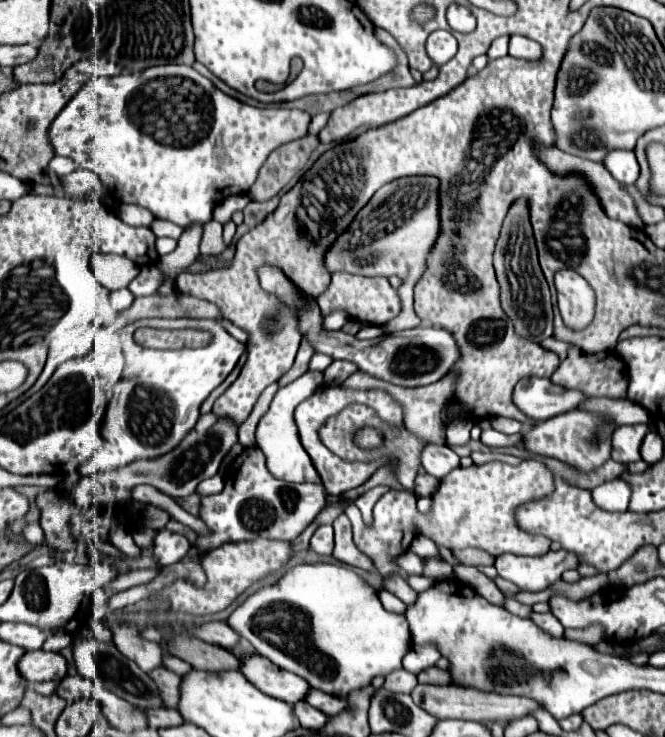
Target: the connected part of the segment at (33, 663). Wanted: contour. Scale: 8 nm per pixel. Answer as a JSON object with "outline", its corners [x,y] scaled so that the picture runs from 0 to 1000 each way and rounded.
{"outline":[[[69,882],[39,885],[27,901],[30,915],[42,925],[66,925],[66,923],[93,923],[102,917],[102,898],[96,890]]]}

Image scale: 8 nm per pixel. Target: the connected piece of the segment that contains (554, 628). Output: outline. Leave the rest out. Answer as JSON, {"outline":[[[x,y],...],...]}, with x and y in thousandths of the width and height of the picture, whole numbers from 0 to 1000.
{"outline":[[[800,833],[800,844],[815,852],[818,858],[824,858],[827,863],[836,863],[836,866],[848,866],[848,849],[836,841],[833,833]]]}

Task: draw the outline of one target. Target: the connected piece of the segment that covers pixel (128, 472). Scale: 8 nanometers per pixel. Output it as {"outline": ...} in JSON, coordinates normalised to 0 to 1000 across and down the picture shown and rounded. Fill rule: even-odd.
{"outline":[[[316,559],[316,562],[301,564],[295,578],[274,597],[274,602],[265,611],[253,613],[250,619],[241,619],[232,624],[208,624],[208,627],[198,627],[171,640],[153,640],[153,643],[126,649],[117,657],[117,665],[123,670],[129,668],[135,678],[138,678],[138,673],[144,673],[147,681],[153,681],[159,687],[186,684],[186,678],[195,678],[195,665],[208,657],[226,657],[226,659],[238,662],[241,668],[262,673],[262,676],[283,673],[295,665],[295,659],[304,651],[319,649],[328,640],[331,627],[337,624],[337,619],[349,611],[349,605],[355,600],[358,600],[358,575],[346,567],[331,567]]]}

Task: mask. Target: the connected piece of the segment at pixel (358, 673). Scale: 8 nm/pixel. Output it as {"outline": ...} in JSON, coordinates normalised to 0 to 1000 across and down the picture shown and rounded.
{"outline":[[[499,765],[442,768],[418,792],[373,809],[373,814],[349,830],[343,847],[370,866],[388,887],[400,890],[424,909],[442,912],[469,934],[511,947],[520,947],[526,936],[553,931],[562,917],[580,917],[589,909],[605,906],[605,893],[620,874],[611,839],[580,830],[565,801],[556,798],[538,779]]]}

